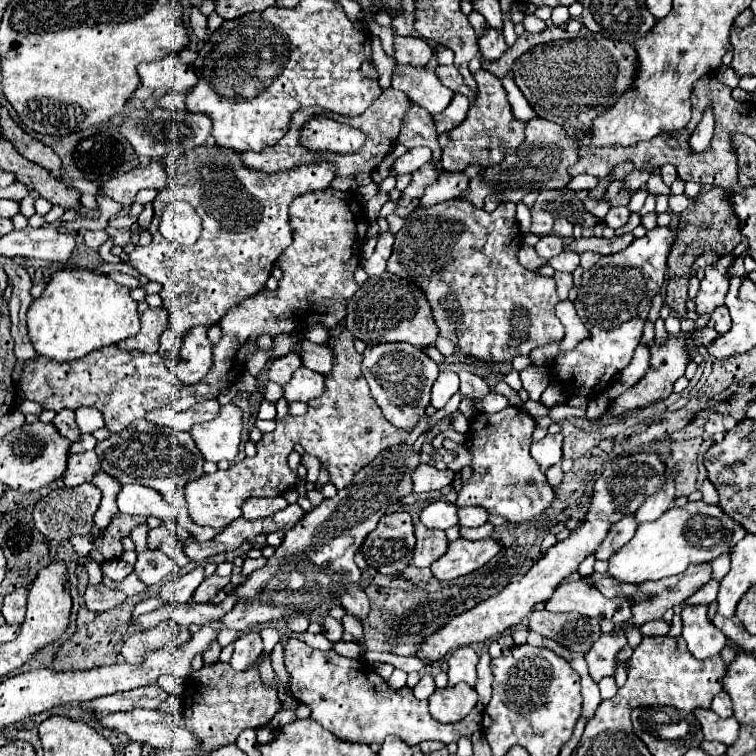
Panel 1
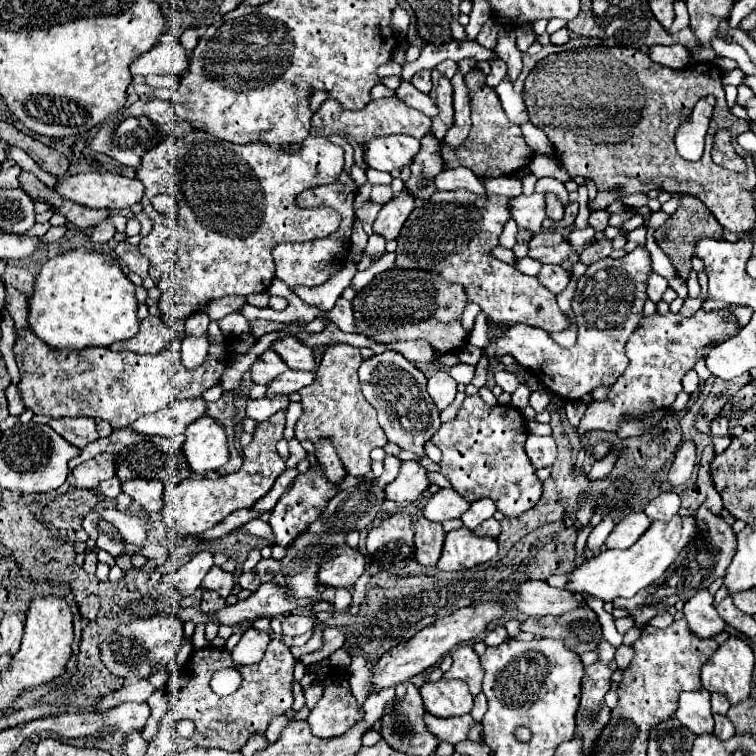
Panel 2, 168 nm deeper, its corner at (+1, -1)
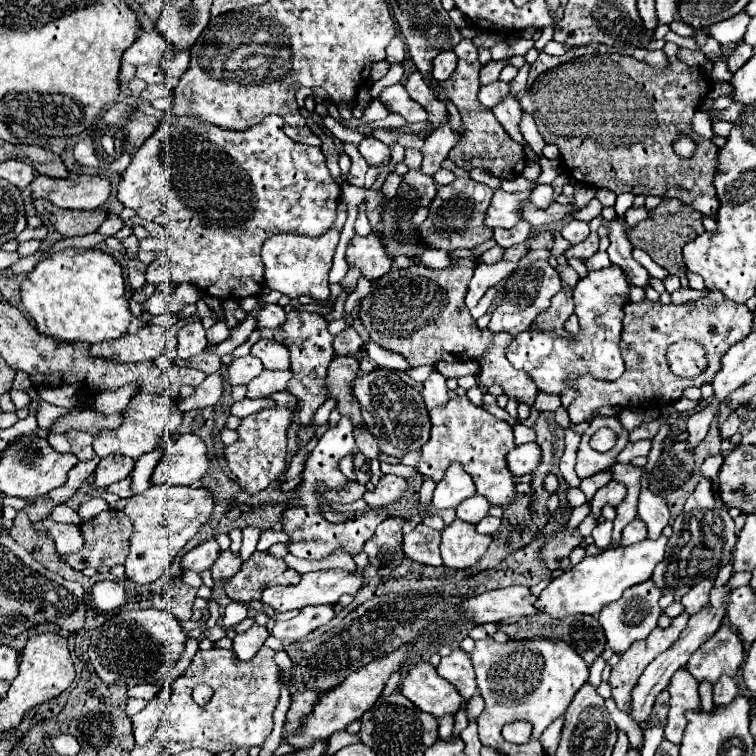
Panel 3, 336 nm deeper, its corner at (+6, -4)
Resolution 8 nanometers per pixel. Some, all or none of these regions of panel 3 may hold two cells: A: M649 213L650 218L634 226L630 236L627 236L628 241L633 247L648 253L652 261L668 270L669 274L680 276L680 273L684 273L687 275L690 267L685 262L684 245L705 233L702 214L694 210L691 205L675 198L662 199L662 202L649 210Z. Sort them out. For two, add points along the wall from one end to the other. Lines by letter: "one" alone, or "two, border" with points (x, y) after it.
A: one

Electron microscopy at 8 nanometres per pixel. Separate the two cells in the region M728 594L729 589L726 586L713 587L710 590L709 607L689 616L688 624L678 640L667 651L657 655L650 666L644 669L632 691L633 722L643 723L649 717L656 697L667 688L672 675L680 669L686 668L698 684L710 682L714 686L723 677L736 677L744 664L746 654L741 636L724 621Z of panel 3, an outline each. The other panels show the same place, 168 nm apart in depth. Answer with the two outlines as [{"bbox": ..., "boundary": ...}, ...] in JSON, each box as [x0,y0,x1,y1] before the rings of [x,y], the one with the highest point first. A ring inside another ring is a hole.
[{"bbox":[631,586,729,723],"boundary":[[[726,586],[713,587],[710,590],[709,607],[705,610],[696,612],[695,615],[689,616],[689,621],[684,631],[680,633],[678,640],[671,645],[667,651],[656,656],[656,659],[650,663],[650,666],[644,669],[637,685],[632,691],[632,711],[631,718],[633,722],[643,723],[649,717],[652,706],[656,697],[662,690],[667,688],[670,683],[672,675],[685,668],[686,663],[691,659],[692,653],[703,646],[704,643],[709,641],[716,631],[719,631],[721,624],[725,623],[724,618],[726,615],[725,607],[726,600],[728,599],[729,589]]]},{"bbox":[685,622,745,686],"boundary":[[[725,622],[709,641],[692,653],[685,668],[698,684],[710,682],[714,686],[723,677],[736,677],[745,656],[741,636]]]}]

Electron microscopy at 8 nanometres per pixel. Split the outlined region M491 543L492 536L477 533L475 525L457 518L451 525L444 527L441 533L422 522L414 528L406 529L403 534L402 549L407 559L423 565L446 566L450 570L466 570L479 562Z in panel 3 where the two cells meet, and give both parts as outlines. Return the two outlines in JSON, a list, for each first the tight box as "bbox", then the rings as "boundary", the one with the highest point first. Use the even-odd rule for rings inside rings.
[{"bbox":[439,519,492,570],"boundary":[[[460,519],[444,527],[439,550],[443,566],[466,570],[479,562],[492,543],[492,536],[477,533],[475,525]]]},{"bbox":[402,522,443,567],"boundary":[[[420,522],[404,531],[402,549],[405,557],[411,561],[439,567],[443,566],[440,543],[441,533]]]}]

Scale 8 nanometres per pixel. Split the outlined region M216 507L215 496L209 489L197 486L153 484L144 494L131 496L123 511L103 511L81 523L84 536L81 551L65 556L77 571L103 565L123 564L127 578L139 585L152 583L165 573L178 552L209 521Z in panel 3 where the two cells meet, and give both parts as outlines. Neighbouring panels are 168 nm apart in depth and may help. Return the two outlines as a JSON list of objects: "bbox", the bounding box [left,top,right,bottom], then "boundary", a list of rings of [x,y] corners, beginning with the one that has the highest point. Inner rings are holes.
[{"bbox":[123,484,215,586],"boundary":[[[153,484],[144,494],[131,496],[123,509],[134,526],[128,557],[123,564],[127,578],[143,586],[159,579],[184,545],[209,521],[214,507],[215,496],[200,485]]]},{"bbox":[65,511,134,572],"boundary":[[[103,511],[92,517],[89,521],[81,523],[80,532],[84,536],[84,546],[81,551],[65,556],[65,560],[77,571],[84,572],[88,567],[98,569],[103,565],[106,567],[115,567],[115,565],[124,564],[128,557],[129,545],[134,526],[132,520],[123,513],[123,511]]]}]

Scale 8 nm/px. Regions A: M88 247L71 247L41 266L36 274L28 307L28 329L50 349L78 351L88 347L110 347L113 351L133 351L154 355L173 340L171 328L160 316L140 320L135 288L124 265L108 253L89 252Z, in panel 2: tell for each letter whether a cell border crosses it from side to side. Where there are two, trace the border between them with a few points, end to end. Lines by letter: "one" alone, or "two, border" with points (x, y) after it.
A: two, border (140, 320), (138, 331), (134, 335), (128, 339), (116, 342), (110, 347)

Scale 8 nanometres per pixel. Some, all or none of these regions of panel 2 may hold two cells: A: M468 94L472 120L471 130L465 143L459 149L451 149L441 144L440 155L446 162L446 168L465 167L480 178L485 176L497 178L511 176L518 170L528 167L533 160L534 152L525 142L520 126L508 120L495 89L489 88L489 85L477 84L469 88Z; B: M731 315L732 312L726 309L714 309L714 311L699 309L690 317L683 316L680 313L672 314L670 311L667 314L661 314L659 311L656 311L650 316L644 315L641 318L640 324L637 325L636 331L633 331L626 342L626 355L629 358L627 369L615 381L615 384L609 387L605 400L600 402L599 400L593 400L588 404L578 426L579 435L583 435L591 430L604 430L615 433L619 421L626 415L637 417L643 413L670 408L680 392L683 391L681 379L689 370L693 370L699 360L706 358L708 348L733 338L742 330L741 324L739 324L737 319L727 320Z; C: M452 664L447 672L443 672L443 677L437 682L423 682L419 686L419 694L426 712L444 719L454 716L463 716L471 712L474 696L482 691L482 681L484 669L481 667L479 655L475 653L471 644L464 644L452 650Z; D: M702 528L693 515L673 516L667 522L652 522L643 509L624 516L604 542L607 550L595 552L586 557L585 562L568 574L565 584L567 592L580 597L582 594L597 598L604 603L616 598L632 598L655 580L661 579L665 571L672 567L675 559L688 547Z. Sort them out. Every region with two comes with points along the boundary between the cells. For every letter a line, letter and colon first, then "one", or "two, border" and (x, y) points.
A: one
B: one
C: two, border (442, 678), (462, 680), (473, 697)
D: two, border (652, 522), (629, 547), (607, 549)

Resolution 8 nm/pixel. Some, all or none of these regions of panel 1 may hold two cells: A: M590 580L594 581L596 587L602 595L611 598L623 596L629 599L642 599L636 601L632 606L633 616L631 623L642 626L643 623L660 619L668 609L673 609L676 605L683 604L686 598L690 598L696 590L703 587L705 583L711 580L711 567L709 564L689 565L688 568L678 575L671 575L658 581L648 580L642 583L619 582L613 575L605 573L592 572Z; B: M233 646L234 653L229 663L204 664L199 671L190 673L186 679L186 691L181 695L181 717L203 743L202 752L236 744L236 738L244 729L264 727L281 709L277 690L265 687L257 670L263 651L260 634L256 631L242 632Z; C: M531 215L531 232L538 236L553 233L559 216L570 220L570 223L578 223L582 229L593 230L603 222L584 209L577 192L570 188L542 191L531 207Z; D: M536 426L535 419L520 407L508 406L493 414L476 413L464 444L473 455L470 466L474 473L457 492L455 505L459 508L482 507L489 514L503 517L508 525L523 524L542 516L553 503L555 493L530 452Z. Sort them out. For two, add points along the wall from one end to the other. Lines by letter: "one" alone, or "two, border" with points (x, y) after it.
A: one
B: two, border (228, 664), (239, 671), (256, 664)
C: one
D: one

